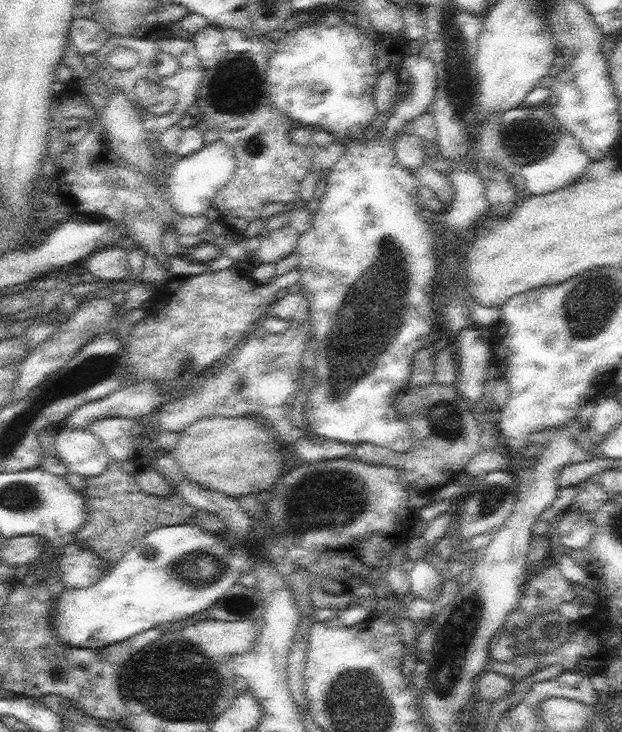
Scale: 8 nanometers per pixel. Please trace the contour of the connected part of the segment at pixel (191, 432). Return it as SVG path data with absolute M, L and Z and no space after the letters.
M209 416L193 422L186 430L179 433L179 441L176 447L169 451L178 461L182 472L191 481L223 492L225 495L233 497L243 497L251 494L260 494L262 491L272 488L276 480L282 476L284 470L284 458L276 440L276 432L264 428L262 422L254 418L222 418L222 416Z

